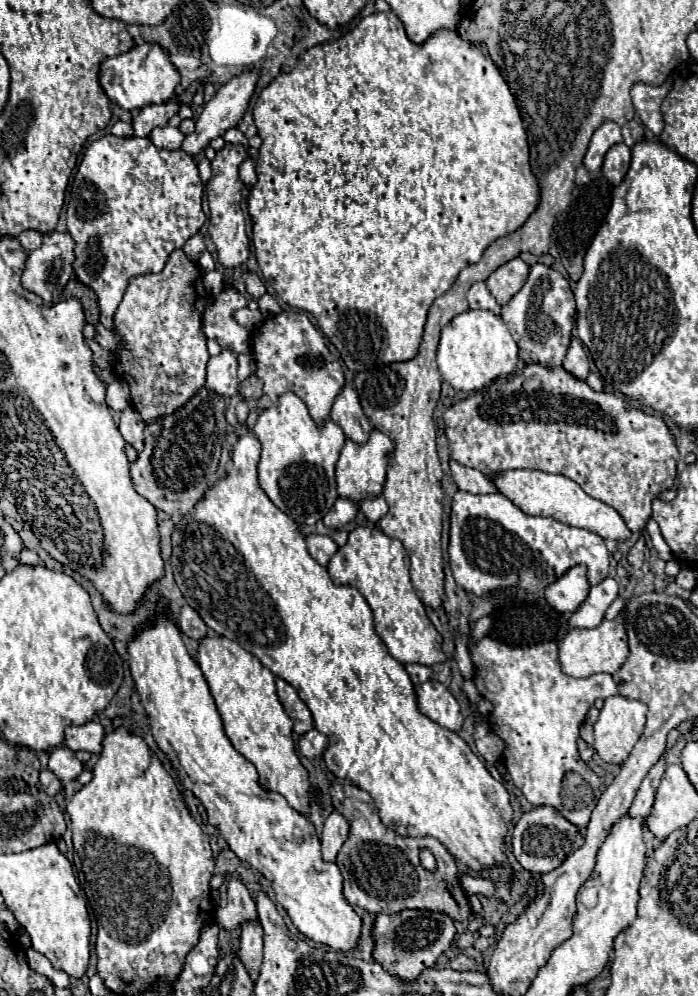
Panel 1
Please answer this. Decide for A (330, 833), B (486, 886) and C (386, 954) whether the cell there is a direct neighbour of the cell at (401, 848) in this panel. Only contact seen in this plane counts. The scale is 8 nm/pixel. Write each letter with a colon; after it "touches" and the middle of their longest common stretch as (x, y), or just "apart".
A: touches (347, 833)
B: touches (462, 888)
C: touches (418, 909)

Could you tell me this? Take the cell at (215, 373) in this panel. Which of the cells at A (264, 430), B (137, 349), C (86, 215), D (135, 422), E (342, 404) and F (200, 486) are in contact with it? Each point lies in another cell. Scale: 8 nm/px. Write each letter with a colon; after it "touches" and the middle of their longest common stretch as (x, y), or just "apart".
A: apart
B: touches (206, 370)
C: apart
D: apart
E: apart
F: touches (215, 392)

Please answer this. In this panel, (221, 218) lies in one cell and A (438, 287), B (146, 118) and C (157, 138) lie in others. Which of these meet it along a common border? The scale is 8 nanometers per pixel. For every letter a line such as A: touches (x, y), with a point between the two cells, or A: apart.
A: touches (250, 242)
B: apart
C: apart

